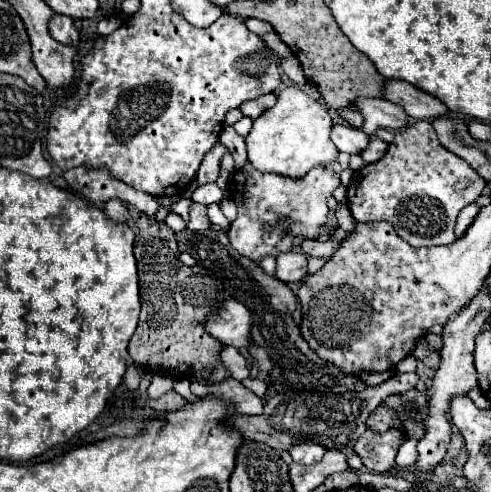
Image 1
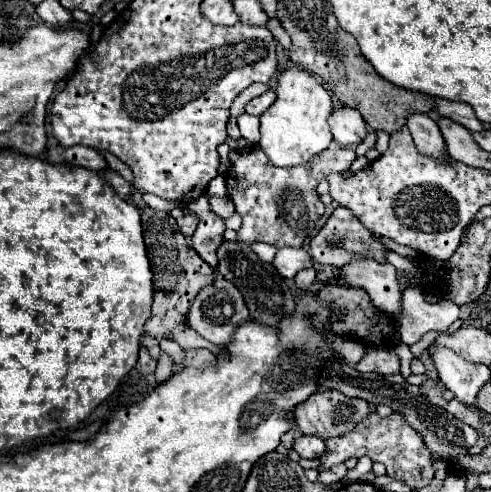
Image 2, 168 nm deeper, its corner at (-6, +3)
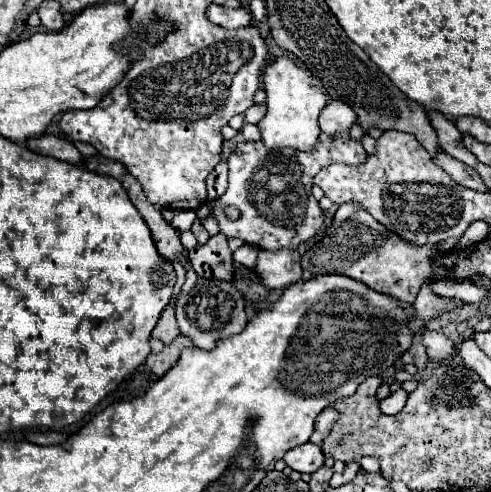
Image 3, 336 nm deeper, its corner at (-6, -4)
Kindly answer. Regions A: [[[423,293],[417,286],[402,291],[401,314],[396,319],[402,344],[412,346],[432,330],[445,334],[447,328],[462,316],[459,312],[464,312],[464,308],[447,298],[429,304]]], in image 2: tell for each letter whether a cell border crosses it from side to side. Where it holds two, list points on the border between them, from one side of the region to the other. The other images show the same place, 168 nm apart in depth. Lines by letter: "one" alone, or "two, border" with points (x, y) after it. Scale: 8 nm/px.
A: one

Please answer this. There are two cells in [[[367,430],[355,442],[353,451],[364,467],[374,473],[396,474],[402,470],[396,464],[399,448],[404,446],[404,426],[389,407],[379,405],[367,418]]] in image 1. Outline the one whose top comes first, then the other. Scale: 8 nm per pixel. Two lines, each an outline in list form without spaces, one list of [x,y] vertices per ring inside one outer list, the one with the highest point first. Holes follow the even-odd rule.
[[[379,405],[373,410],[371,416],[367,418],[367,428],[375,432],[384,432],[391,428],[404,430],[404,426],[389,407]]]
[[[368,428],[355,442],[353,451],[368,470],[376,474],[396,474],[402,471],[396,464],[396,455],[405,441],[406,434],[402,430],[391,428],[375,432]]]

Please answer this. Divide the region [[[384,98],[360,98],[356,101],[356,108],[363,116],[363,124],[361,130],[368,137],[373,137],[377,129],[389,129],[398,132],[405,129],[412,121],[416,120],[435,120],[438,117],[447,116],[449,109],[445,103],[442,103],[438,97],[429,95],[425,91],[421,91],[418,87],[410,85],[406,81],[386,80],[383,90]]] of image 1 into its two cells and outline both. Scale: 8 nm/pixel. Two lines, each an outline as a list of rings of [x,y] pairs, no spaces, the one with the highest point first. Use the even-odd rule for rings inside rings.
[[[386,80],[384,98],[400,105],[411,121],[435,120],[447,116],[449,109],[438,97],[421,91],[406,81]]]
[[[360,98],[356,101],[356,108],[363,116],[361,130],[368,137],[373,137],[377,129],[389,129],[398,132],[405,129],[412,123],[411,118],[396,103],[389,102],[387,99]]]

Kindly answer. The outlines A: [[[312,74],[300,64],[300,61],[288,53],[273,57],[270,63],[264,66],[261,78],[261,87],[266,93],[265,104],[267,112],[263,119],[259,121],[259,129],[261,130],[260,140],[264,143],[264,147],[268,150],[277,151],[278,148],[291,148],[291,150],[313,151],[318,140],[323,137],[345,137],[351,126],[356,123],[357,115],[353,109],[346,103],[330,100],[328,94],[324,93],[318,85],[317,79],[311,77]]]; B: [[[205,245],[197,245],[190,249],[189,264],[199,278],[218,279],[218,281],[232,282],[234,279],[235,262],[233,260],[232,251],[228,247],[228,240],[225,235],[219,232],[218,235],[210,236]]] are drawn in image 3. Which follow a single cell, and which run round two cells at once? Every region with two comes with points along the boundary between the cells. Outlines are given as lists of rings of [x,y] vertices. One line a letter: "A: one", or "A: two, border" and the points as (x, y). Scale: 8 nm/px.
A: two, border (329, 99), (319, 112), (317, 118), (322, 134)
B: one

